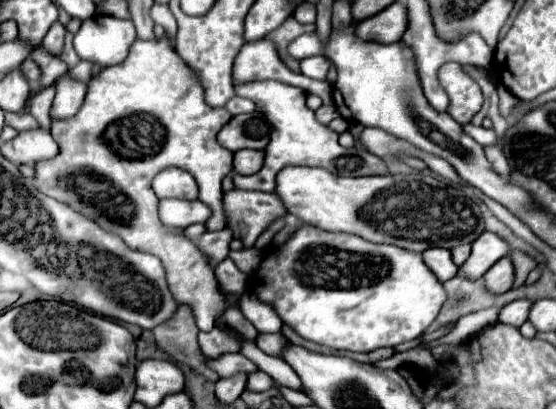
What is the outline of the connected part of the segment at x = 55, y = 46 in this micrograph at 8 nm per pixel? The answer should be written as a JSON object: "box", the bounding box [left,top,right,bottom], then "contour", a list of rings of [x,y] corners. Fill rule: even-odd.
{"box":[42,20,66,54],"contour":[[[56,20],[52,26],[50,26],[50,30],[48,30],[48,34],[46,34],[46,38],[44,38],[44,42],[42,42],[42,46],[46,48],[46,50],[50,50],[52,54],[60,54],[60,50],[62,50],[62,42],[64,42],[64,34],[66,34],[66,28]]]}

